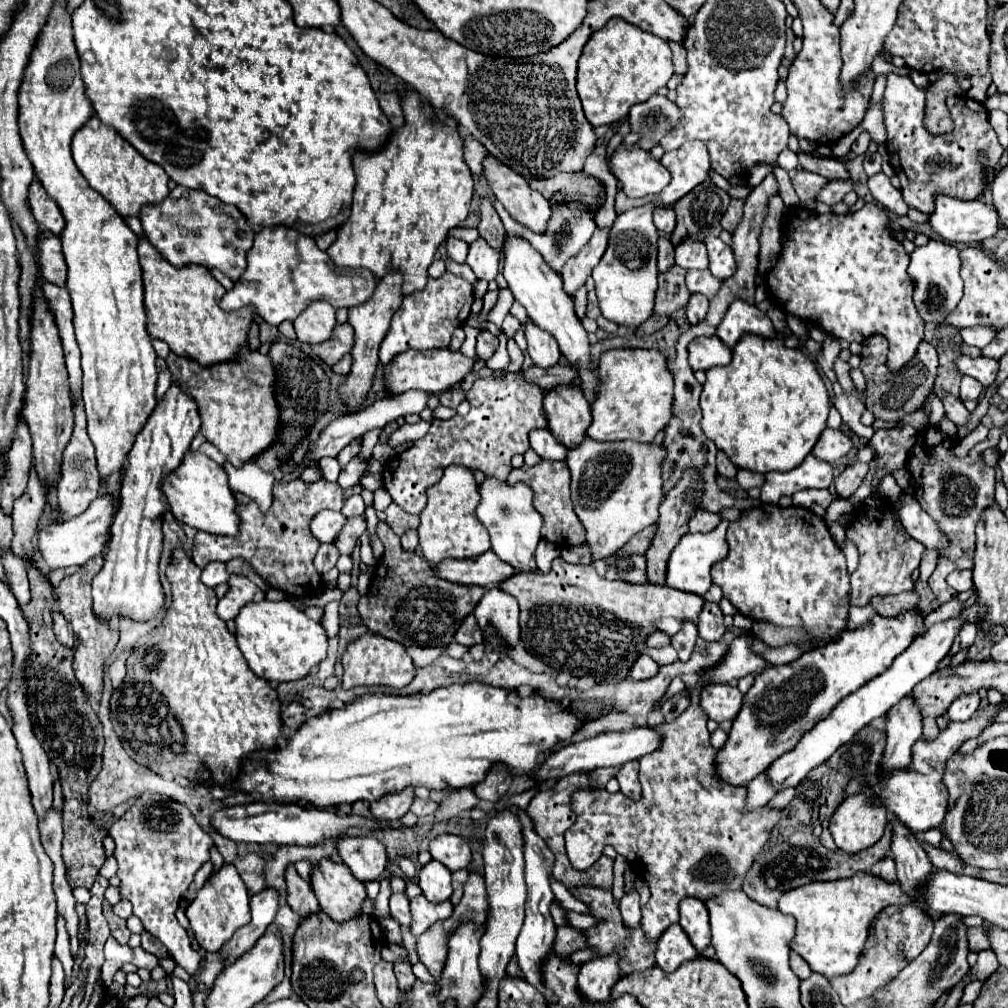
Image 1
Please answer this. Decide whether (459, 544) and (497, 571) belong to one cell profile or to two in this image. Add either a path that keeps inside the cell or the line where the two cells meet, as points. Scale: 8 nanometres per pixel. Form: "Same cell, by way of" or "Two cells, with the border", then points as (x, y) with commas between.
Two cells, with the border (433, 566), (442, 564), (442, 561), (445, 560), (470, 560), (471, 558), (479, 557), (480, 555), (486, 553), (486, 551), (491, 550)

